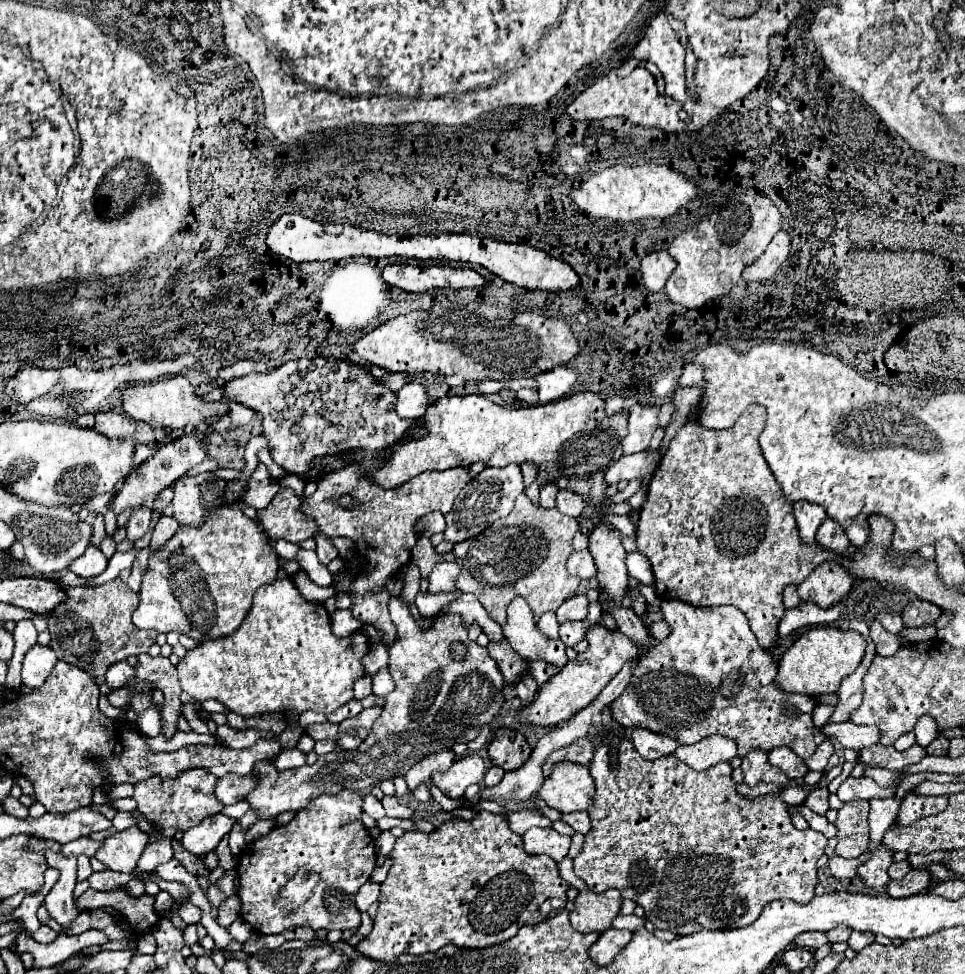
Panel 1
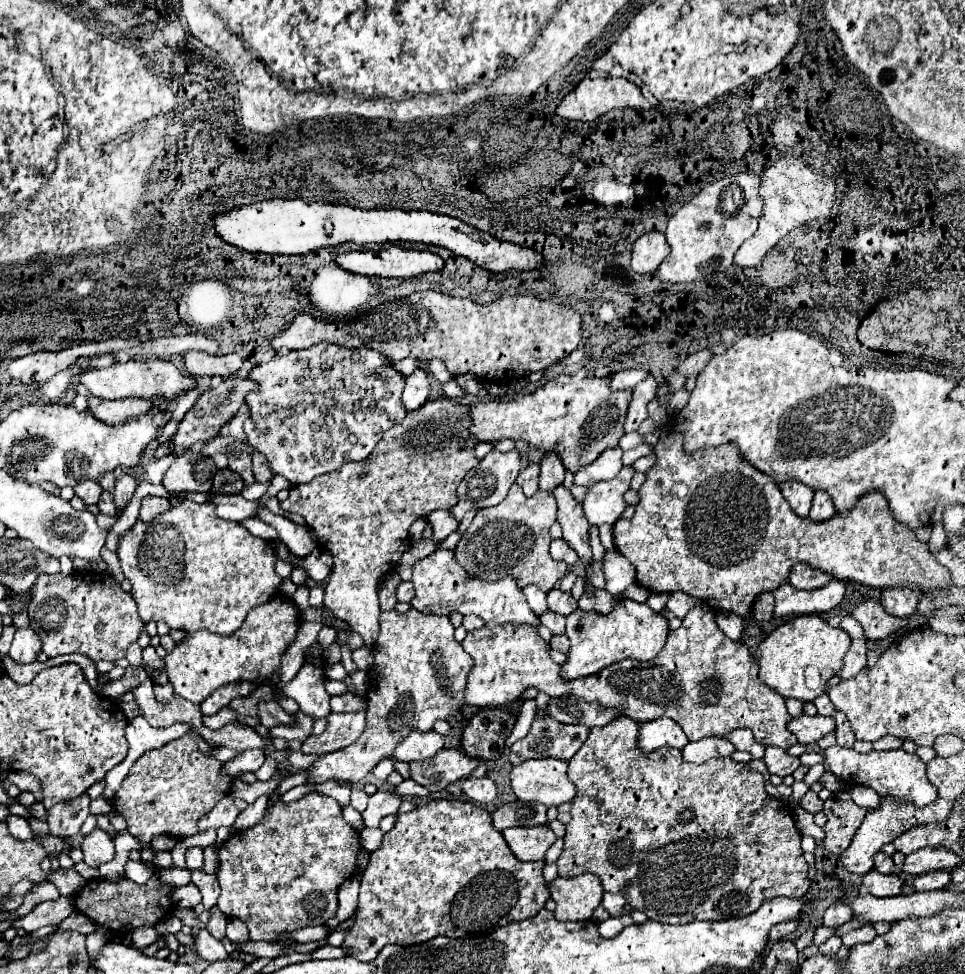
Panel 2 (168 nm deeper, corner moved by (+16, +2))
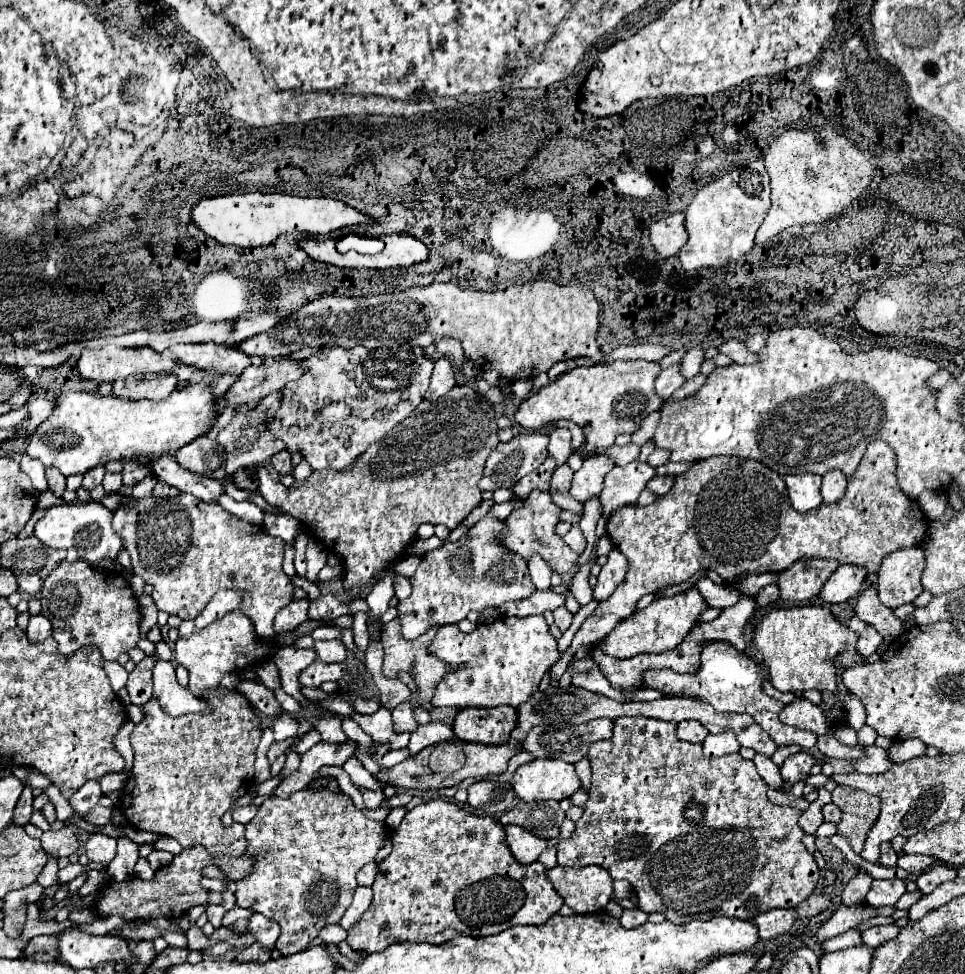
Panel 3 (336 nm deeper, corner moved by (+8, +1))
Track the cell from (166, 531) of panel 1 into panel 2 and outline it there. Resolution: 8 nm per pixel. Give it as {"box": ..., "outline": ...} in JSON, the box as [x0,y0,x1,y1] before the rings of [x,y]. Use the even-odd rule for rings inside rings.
{"box":[140,496,170,522],"outline":[[[146,496],[142,500],[142,508],[140,508],[140,520],[142,522],[152,522],[156,516],[160,516],[162,512],[166,512],[170,508],[166,498],[156,498],[156,496]]]}

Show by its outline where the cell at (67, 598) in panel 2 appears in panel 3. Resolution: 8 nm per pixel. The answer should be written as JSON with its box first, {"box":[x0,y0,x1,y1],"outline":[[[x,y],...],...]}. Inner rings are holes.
{"box":[40,559,140,659],"outline":[[[78,559],[74,563],[62,561],[46,579],[40,591],[40,601],[42,601],[42,615],[52,619],[54,623],[54,633],[52,637],[58,641],[60,653],[72,653],[74,649],[80,649],[82,645],[94,643],[104,659],[118,659],[120,653],[130,651],[136,647],[140,639],[140,607],[138,599],[130,589],[130,583],[112,569],[100,569],[92,567],[84,559]]]}

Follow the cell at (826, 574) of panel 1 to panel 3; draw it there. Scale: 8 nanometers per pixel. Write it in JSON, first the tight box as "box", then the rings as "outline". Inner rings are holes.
{"box":[778,559,840,603],"outline":[[[824,559],[796,561],[796,565],[784,569],[784,573],[778,575],[780,597],[784,601],[794,603],[818,597],[820,589],[824,587],[824,581],[830,579],[830,575],[838,569],[838,565],[840,565],[838,561],[824,561]]]}

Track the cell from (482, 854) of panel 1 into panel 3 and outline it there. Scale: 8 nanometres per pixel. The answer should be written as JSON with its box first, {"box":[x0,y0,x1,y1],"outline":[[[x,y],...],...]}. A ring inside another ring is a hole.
{"box":[348,799,564,953],"outline":[[[436,799],[436,801],[428,801],[428,803],[422,803],[418,805],[416,809],[408,811],[406,817],[402,819],[400,827],[392,831],[392,853],[378,863],[378,875],[376,875],[376,881],[372,885],[373,899],[367,912],[360,917],[358,925],[354,929],[348,931],[348,945],[354,949],[354,951],[364,951],[364,953],[376,953],[376,951],[384,951],[386,947],[394,945],[394,943],[446,943],[450,939],[454,939],[456,935],[472,935],[472,937],[488,937],[488,935],[496,935],[504,929],[510,929],[514,925],[542,925],[546,923],[554,913],[560,911],[560,907],[564,905],[562,897],[554,891],[552,883],[548,881],[546,877],[546,867],[538,861],[530,863],[530,865],[522,865],[518,863],[508,845],[506,845],[506,833],[504,833],[504,827],[488,817],[488,815],[474,815],[474,813],[468,813],[464,809],[460,809],[456,803],[452,801],[444,801],[444,799]]]}

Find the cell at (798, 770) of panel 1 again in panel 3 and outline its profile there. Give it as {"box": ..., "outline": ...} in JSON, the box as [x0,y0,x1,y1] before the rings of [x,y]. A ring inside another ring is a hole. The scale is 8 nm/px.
{"box":[780,753,816,783],"outline":[[[796,753],[796,755],[790,755],[782,767],[780,767],[780,773],[782,773],[782,779],[786,783],[796,783],[796,781],[802,781],[810,775],[810,769],[812,765],[816,763],[816,759],[808,753]]]}

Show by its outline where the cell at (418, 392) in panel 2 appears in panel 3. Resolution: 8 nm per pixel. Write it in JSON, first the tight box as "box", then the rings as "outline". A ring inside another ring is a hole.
{"box":[426,357,456,401],"outline":[[[440,357],[436,361],[434,371],[432,371],[432,381],[430,381],[430,387],[426,391],[426,399],[436,401],[444,393],[448,393],[454,385],[456,385],[456,371],[452,367],[452,361],[446,357]]]}

